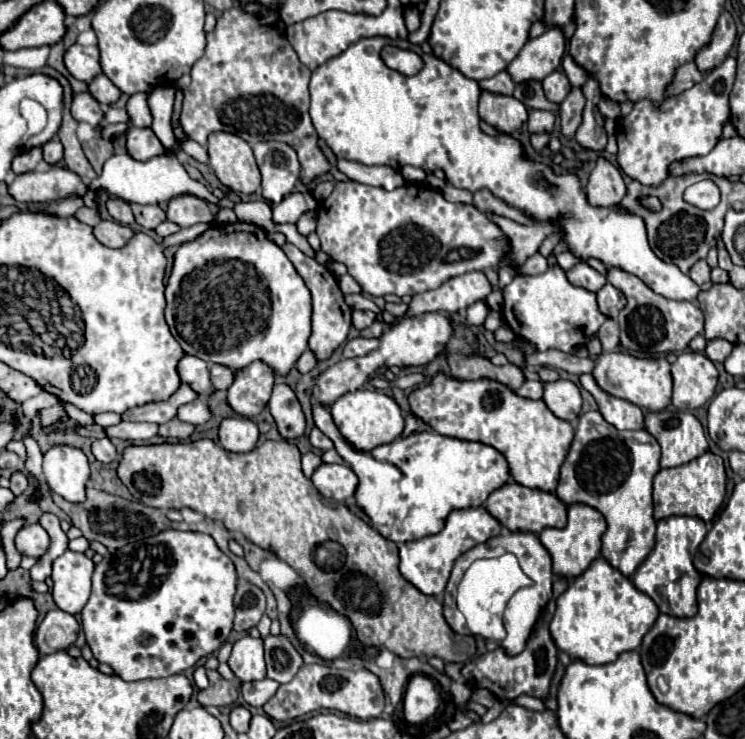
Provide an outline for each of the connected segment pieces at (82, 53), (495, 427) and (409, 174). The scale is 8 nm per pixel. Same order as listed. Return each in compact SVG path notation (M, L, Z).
M72 45L66 55L64 63L68 71L80 79L90 83L102 69L100 69L100 57L98 57L98 47L82 47L82 45Z
M436 373L422 389L408 395L412 413L428 423L436 433L464 441L480 441L498 449L508 465L510 475L524 487L554 491L560 477L560 465L566 459L574 439L574 429L568 421L558 419L544 401L534 401L516 395L504 383L494 379L460 381L444 373Z
M404 165L402 169L402 175L406 181L414 181L414 183L422 183L426 179L426 173L420 169L420 167L412 167L412 165Z

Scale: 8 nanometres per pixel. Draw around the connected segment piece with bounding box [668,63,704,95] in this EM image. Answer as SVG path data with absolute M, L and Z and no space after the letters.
M686 63L676 71L676 79L672 81L672 85L668 87L668 95L680 95L682 91L694 87L696 83L700 83L704 79L704 73L698 71L696 63Z

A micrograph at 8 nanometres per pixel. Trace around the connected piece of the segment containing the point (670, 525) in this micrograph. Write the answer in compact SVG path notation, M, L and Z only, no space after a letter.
M666 517L658 521L656 527L656 545L644 563L634 571L632 581L634 585L652 597L658 605L660 613L674 615L674 617L694 617L698 611L696 589L700 583L700 573L692 565L692 555L706 537L706 527L702 519L692 517Z

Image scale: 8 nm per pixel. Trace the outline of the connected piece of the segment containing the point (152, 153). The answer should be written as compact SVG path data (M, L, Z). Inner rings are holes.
M134 127L132 131L128 131L126 135L126 153L130 157L134 157L136 161L148 161L152 157L164 155L166 149L164 145L158 141L158 137L154 135L152 129L140 129Z

